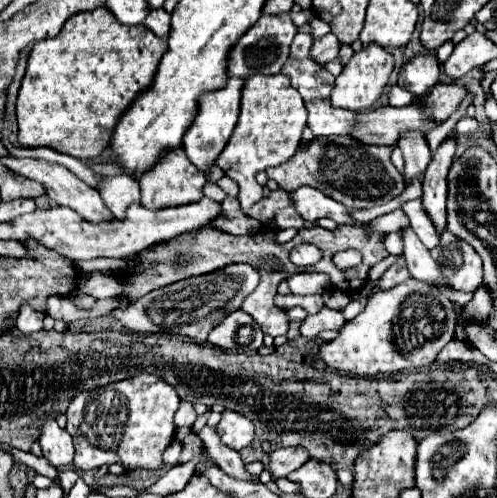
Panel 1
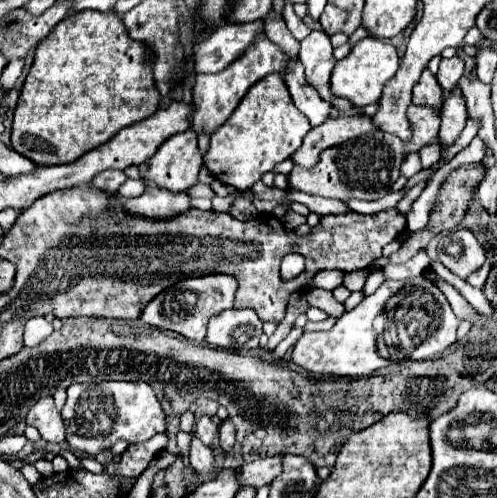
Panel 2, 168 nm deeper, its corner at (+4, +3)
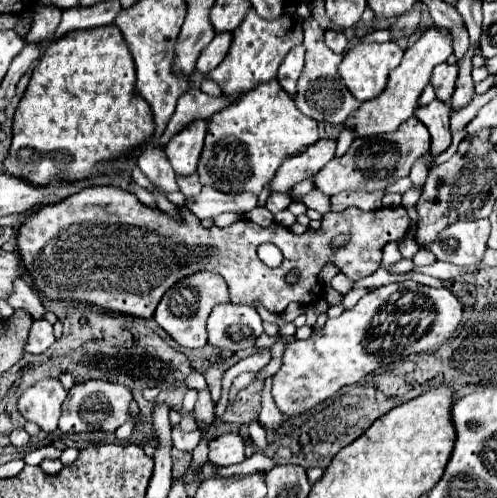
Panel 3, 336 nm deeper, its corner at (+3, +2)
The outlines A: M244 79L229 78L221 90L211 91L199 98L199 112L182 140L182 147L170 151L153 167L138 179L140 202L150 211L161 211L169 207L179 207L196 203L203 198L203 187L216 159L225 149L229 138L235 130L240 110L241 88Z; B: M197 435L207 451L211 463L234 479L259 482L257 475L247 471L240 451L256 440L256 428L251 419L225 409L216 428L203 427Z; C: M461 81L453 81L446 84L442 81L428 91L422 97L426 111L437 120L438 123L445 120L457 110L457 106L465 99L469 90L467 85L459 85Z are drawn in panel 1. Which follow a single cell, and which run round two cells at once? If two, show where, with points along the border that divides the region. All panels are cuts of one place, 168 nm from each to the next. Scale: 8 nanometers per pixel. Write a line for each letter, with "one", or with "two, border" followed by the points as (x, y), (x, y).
A: two, border (182, 147), (188, 159), (206, 178)
B: two, border (215, 428), (214, 431), (219, 439), (238, 452)
C: one

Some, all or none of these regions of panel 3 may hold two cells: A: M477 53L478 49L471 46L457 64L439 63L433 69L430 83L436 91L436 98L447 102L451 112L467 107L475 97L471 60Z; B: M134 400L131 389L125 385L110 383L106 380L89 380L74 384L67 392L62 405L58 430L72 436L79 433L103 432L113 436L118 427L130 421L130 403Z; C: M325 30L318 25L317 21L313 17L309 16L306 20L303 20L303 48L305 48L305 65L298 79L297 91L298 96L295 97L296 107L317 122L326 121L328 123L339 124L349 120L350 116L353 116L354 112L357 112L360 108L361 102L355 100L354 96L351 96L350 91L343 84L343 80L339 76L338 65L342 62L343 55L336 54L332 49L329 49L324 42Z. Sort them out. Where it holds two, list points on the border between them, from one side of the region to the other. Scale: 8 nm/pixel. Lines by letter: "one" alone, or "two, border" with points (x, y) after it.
A: two, border (457, 64), (458, 73), (448, 102)
B: one
C: one

